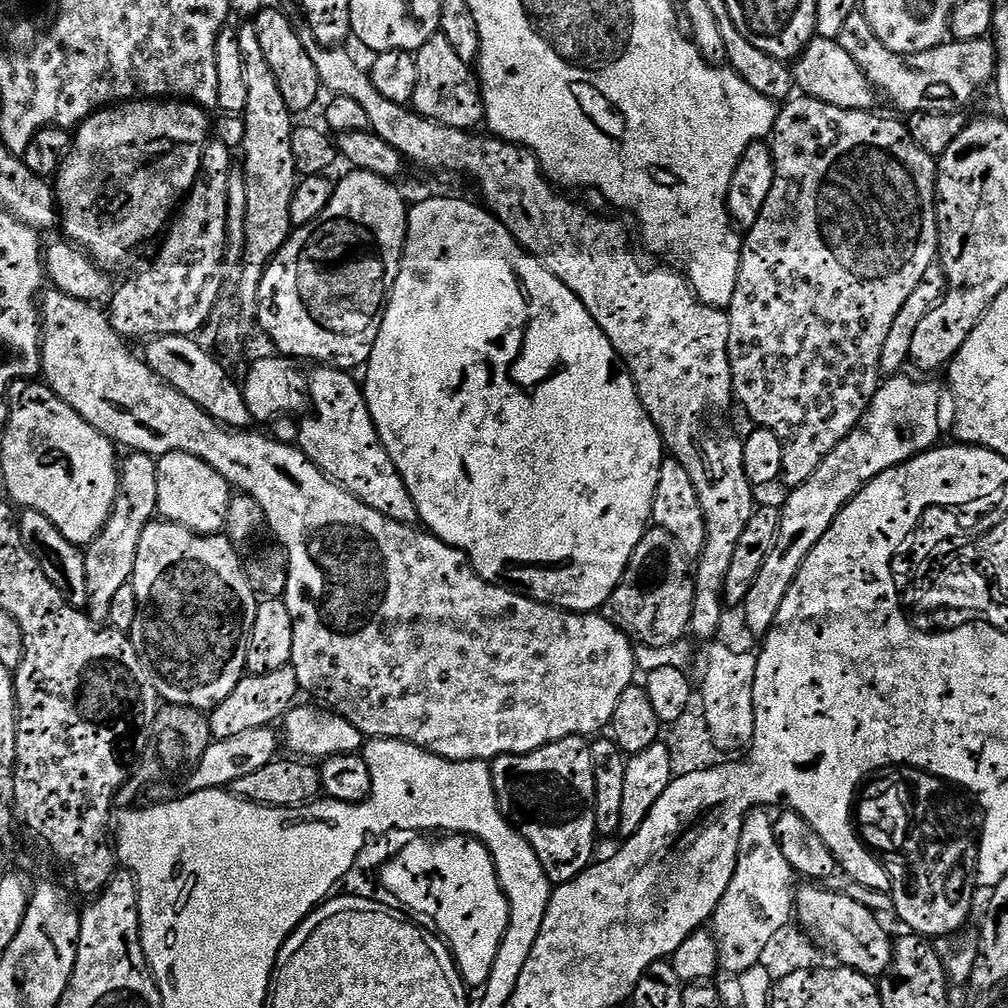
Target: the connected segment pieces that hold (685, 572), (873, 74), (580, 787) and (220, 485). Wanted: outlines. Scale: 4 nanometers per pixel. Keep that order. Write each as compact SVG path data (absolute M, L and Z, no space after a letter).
M652 526L645 531L638 542L626 570L620 576L620 584L602 605L603 615L619 632L625 632L628 639L637 645L644 645L651 650L661 650L679 645L679 640L689 635L692 619L692 599L694 598L694 572L690 560L684 555L676 539L659 526Z
M857 10L852 16L846 18L839 36L841 46L852 55L854 62L866 74L866 78L876 89L881 97L884 96L903 114L925 112L926 114L942 114L951 116L952 113L963 113L963 108L979 94L980 88L993 83L996 74L996 50L993 41L985 38L982 40L952 40L939 44L937 48L931 48L925 52L919 52L913 56L903 56L897 52L886 50L882 42L878 42L876 35L870 30L863 11Z
M560 741L547 744L548 752L541 748L522 754L524 760L506 760L503 756L491 761L490 772L500 772L500 776L490 776L494 790L512 792L512 784L508 784L508 776L504 772L520 772L520 768L528 768L528 772L536 772L536 768L548 768L552 776L532 776L532 784L524 788L524 792L540 792L540 784L536 780L552 780L552 792L556 796L568 796L568 800L560 800L560 804L544 804L540 808L540 816L528 824L528 828L518 828L518 831L528 840L530 846L537 852L539 862L542 862L545 874L553 885L565 884L574 879L593 863L592 851L596 848L598 833L596 831L596 771L594 766L588 768L588 760L580 760L580 756L591 756L592 749L586 752L572 752L572 760L564 756L564 748L584 748L589 741L583 744L562 744Z
M171 452L156 460L158 474L158 502L156 511L161 517L175 524L186 526L201 536L215 536L225 531L228 507L234 495L226 478L212 466L194 458L194 454Z

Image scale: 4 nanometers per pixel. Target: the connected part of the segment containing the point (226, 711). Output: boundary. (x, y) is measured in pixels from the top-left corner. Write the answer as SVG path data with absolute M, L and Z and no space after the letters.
M291 666L274 670L270 674L245 675L244 679L238 682L238 686L234 686L229 696L211 709L208 721L213 741L237 737L246 730L258 730L275 725L289 708L297 703L296 695L301 695L301 692L296 672Z

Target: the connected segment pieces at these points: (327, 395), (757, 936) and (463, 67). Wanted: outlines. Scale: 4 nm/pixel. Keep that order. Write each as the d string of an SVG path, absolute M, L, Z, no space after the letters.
M320 366L307 381L307 395L312 398L312 417L299 421L298 447L330 480L358 497L366 506L403 524L415 525L416 496L406 490L396 462L382 446L378 429L370 418L371 408L364 401L361 385L351 371Z
M755 808L751 810L751 812L747 814L747 816L745 816L742 834L739 835L739 850L736 851L734 876L730 880L730 885L726 888L726 893L723 894L722 898L719 900L719 904L716 907L715 914L710 922L711 929L712 927L714 928L714 930L712 929L712 936L717 945L717 952L720 958L719 965L721 966L721 969L723 971L725 969L726 971L732 973L732 976L740 975L744 971L748 970L748 968L759 963L763 956L762 951L765 945L767 945L769 939L771 939L771 937L774 936L774 934L777 933L779 929L784 928L786 925L789 925L794 914L796 889L796 882L794 882L794 880L796 880L796 873L795 870L791 868L788 861L786 861L784 854L782 854L782 850L780 850L780 846L775 837L773 817L769 817L765 812L767 812L765 809Z
M441 34L432 36L414 54L417 84L410 101L411 107L428 120L464 131L476 130L485 123L484 97L480 95L480 82L470 64L462 61Z

